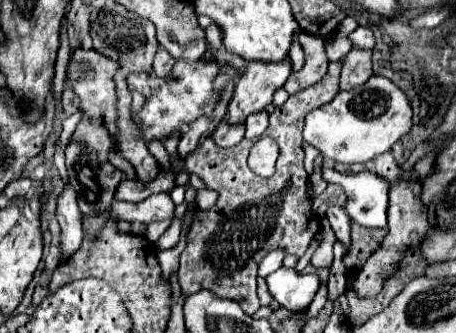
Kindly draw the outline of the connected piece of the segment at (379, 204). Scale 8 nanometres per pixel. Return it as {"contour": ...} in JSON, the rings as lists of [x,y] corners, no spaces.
{"contour":[[[322,164],[322,178],[340,184],[348,196],[346,212],[348,216],[366,228],[386,228],[386,210],[388,210],[388,188],[386,180],[370,172],[360,174],[340,174],[330,164]]]}

